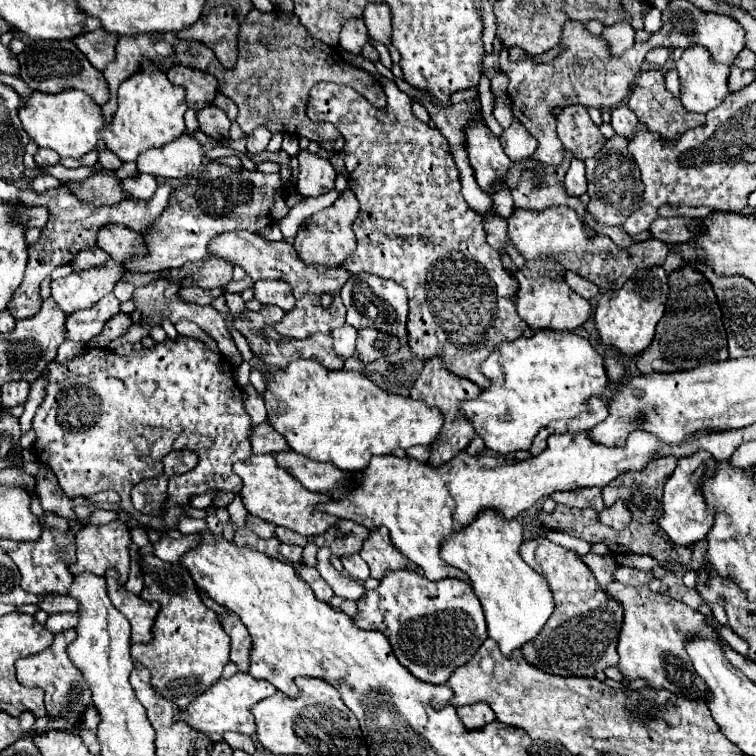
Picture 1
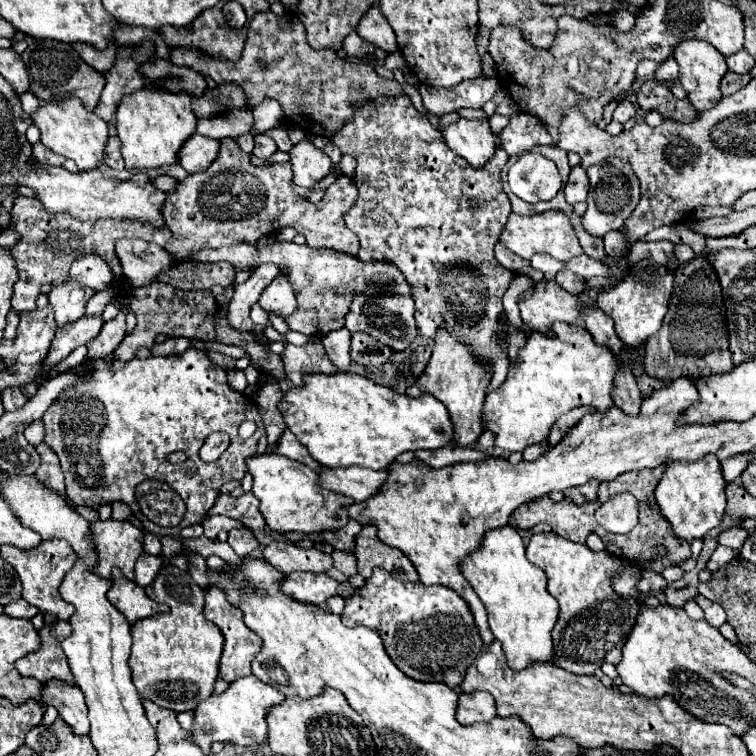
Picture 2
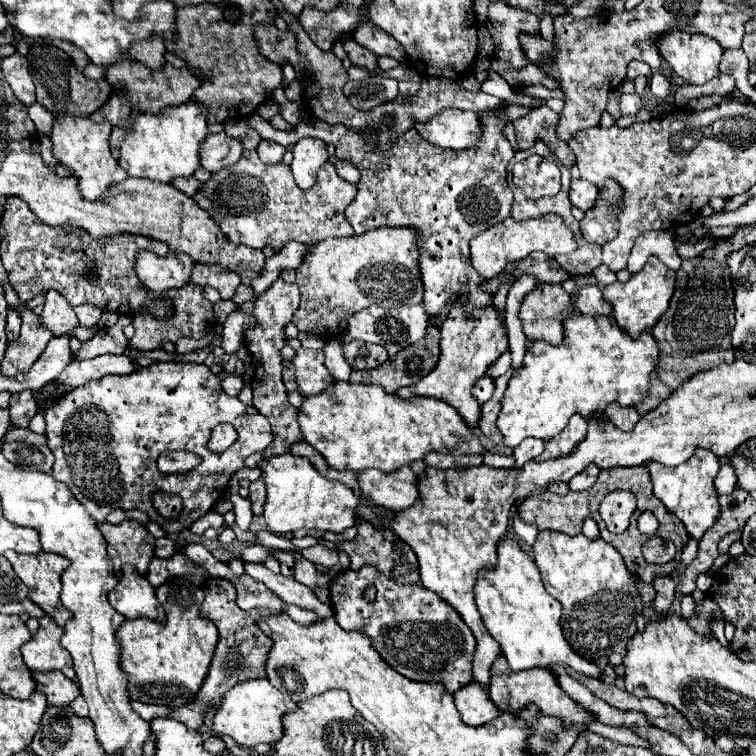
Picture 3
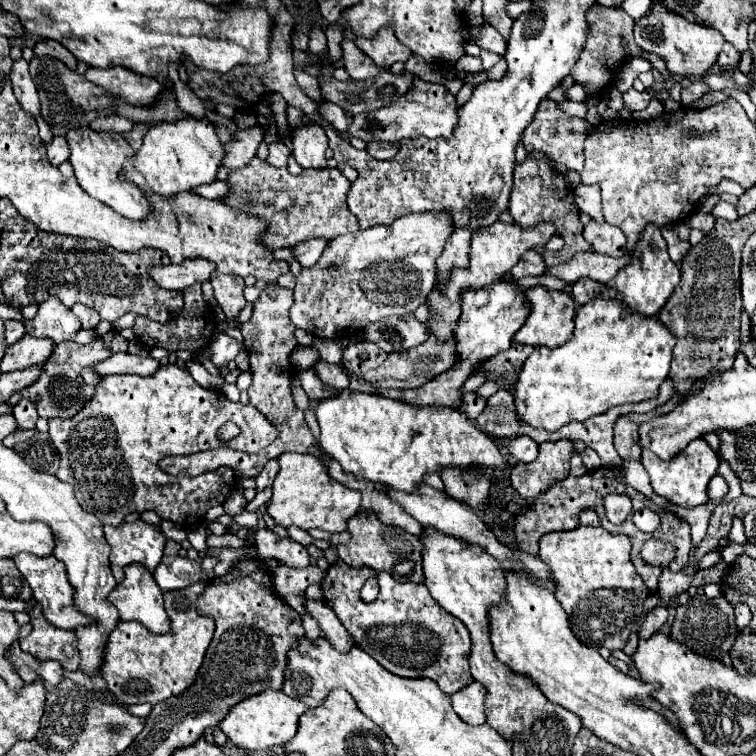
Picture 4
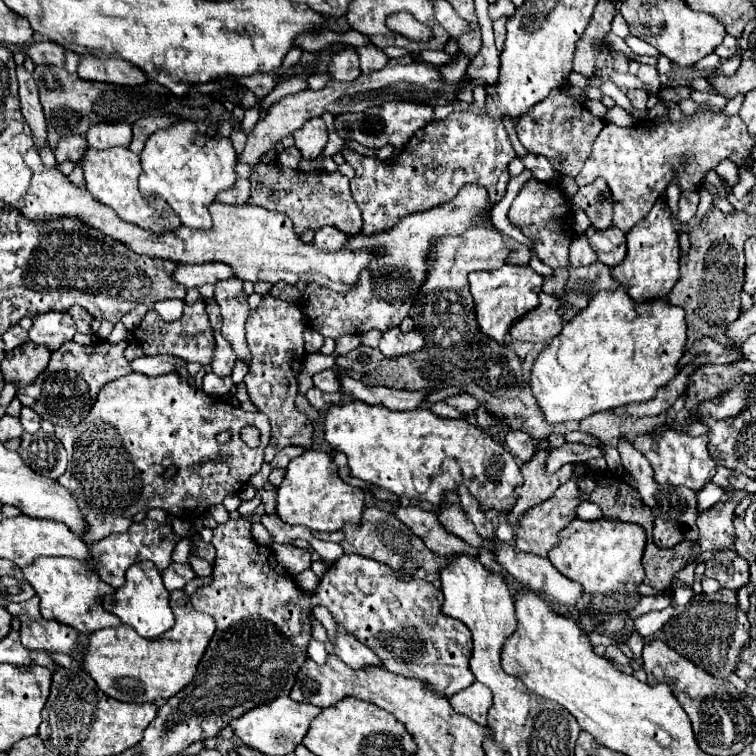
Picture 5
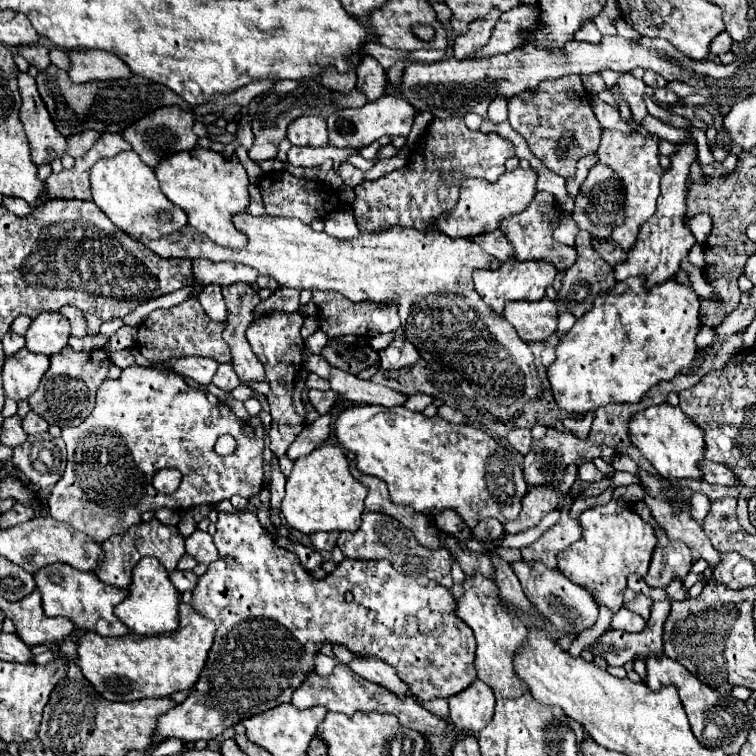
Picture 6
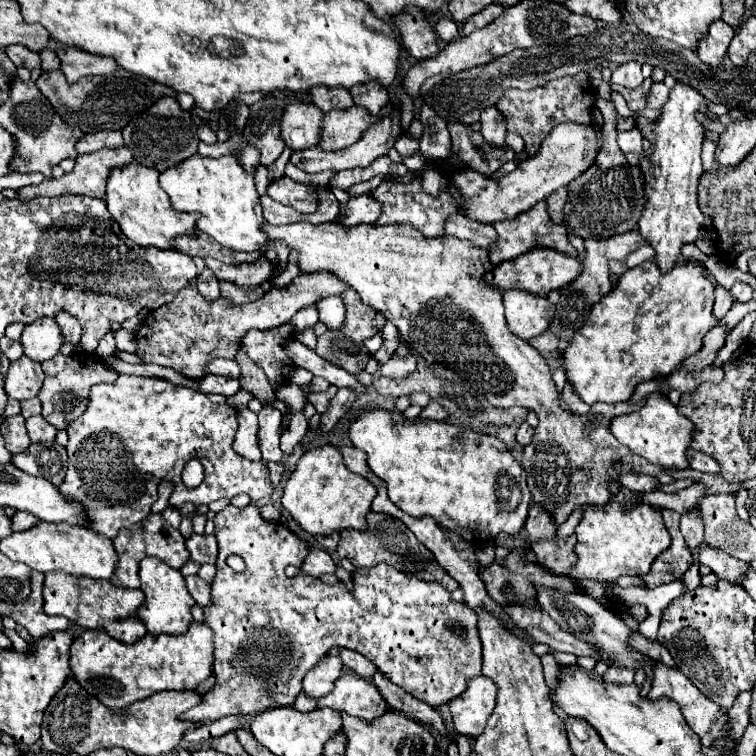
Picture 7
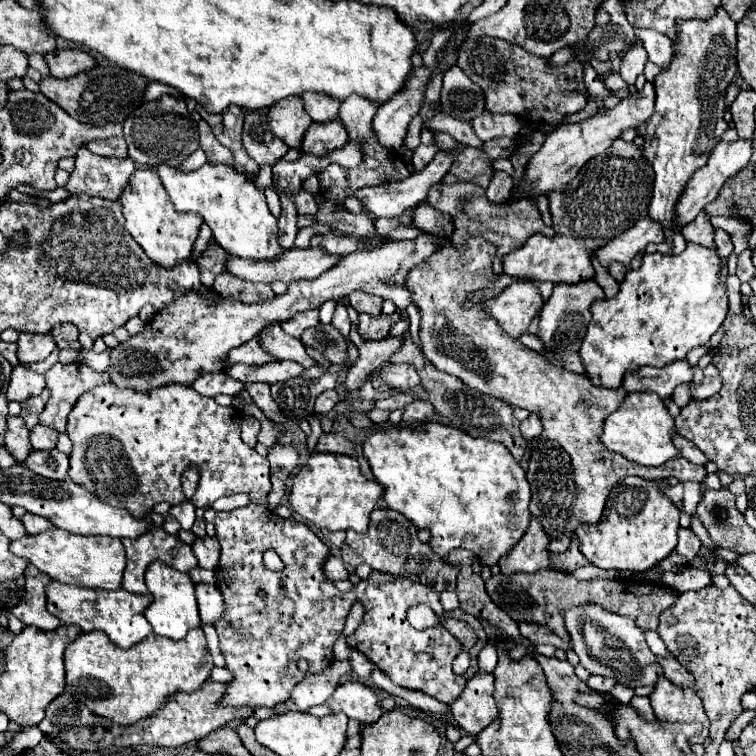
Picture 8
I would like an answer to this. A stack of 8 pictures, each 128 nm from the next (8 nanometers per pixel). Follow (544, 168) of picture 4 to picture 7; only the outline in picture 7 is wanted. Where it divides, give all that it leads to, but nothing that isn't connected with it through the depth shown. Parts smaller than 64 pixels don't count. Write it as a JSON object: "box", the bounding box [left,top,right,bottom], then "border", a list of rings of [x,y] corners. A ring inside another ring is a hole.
{"box":[490,202,576,266],"border":[[[538,202],[536,206],[532,206],[528,212],[522,212],[518,214],[516,218],[512,220],[502,220],[502,222],[494,222],[492,224],[498,232],[498,238],[496,242],[490,246],[490,262],[496,266],[504,260],[512,260],[524,252],[528,252],[530,248],[534,246],[548,246],[548,248],[556,248],[560,252],[566,252],[566,254],[574,254],[576,248],[570,244],[568,240],[568,230],[566,226],[562,224],[552,224],[550,218],[548,218],[548,212],[546,212],[546,202]]]}

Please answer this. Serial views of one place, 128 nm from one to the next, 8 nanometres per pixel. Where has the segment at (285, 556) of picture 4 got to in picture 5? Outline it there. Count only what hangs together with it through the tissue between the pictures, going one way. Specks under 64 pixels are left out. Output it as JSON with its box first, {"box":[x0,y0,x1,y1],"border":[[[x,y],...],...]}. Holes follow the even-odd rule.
{"box":[260,512,312,544],"border":[[[272,512],[272,514],[264,514],[262,520],[260,520],[268,532],[274,536],[274,542],[282,542],[282,544],[290,544],[292,540],[296,538],[304,538],[304,540],[310,540],[312,538],[312,532],[308,528],[294,528],[286,522],[280,520],[278,512]]]}

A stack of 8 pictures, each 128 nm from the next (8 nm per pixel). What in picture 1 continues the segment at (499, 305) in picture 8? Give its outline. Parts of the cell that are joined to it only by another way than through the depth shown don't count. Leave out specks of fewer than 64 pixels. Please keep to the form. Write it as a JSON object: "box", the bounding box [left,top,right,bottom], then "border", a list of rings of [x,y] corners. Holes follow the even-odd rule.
{"box":[516,260,590,332],"border":[[[530,260],[522,270],[518,270],[516,280],[520,284],[518,290],[518,316],[532,328],[532,330],[560,330],[570,332],[582,326],[590,316],[590,302],[578,296],[568,288],[564,282],[564,268],[552,264],[550,260]]]}

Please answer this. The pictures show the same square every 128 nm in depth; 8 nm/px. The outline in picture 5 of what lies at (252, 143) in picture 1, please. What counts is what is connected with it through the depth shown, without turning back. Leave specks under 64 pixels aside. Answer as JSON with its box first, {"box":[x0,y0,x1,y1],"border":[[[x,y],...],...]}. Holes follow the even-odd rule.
{"box":[278,146,302,168],"border":[[[296,146],[286,148],[286,150],[278,156],[278,162],[280,162],[282,166],[286,166],[286,168],[298,168],[300,160],[302,160],[302,152],[300,152]]]}

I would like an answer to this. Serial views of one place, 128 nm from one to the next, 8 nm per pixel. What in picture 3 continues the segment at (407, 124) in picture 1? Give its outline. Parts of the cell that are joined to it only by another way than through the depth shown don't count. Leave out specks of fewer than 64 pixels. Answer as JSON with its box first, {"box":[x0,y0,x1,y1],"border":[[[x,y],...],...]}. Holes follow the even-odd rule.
{"box":[290,100,514,406],"border":[[[502,100],[496,108],[480,112],[480,128],[482,134],[478,142],[470,148],[464,150],[446,150],[436,144],[426,142],[416,128],[410,128],[398,142],[382,152],[376,150],[368,140],[364,140],[360,134],[354,130],[348,130],[344,126],[332,126],[322,120],[316,122],[300,122],[290,130],[290,134],[298,136],[312,136],[320,138],[328,144],[336,146],[336,158],[350,162],[354,168],[360,170],[362,178],[356,184],[358,194],[356,198],[348,204],[346,208],[346,220],[352,224],[356,234],[362,234],[366,230],[378,228],[378,226],[412,226],[418,230],[418,240],[420,240],[420,270],[422,270],[422,280],[424,280],[424,308],[428,316],[440,314],[444,308],[446,300],[450,298],[452,292],[458,294],[458,300],[464,300],[466,304],[472,306],[484,306],[492,302],[492,294],[486,294],[480,290],[480,276],[470,264],[470,238],[476,234],[484,232],[484,228],[490,228],[492,224],[498,224],[500,220],[510,216],[512,208],[512,190],[508,186],[508,162],[514,156],[514,150],[508,142],[508,138],[502,134],[504,126],[510,122],[506,108],[512,106],[510,102]],[[482,378],[476,386],[474,386],[474,390],[472,390],[472,394],[474,394],[474,398],[476,398],[476,402],[482,406],[490,396],[492,396],[492,392],[494,392],[494,380],[492,378]]]}

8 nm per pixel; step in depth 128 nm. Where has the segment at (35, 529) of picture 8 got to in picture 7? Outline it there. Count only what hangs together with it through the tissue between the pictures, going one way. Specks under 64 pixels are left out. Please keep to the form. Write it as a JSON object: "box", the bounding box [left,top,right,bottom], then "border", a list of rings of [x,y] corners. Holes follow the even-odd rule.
{"box":[12,512,40,532],"border":[[[16,512],[16,516],[12,518],[12,524],[14,524],[14,530],[18,532],[24,532],[24,530],[30,530],[32,526],[36,526],[40,520],[36,520],[36,516],[32,516],[30,512]]]}

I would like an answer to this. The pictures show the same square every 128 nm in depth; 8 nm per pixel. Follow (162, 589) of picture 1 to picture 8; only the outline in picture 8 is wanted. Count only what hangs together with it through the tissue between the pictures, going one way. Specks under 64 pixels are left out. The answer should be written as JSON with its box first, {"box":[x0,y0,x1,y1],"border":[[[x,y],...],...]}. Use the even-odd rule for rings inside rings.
{"box":[64,628,212,726],"border":[[[194,628],[182,640],[150,634],[140,644],[120,650],[102,632],[84,632],[64,652],[66,692],[84,702],[90,712],[116,724],[130,726],[158,712],[174,694],[194,692],[210,678],[212,656],[206,646],[204,630]]]}

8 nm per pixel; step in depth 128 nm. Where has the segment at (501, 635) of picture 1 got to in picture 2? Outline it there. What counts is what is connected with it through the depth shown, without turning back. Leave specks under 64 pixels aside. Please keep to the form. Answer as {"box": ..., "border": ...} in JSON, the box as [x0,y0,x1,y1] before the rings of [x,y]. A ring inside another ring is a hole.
{"box":[460,526,558,670],"border":[[[512,526],[490,530],[478,552],[466,556],[460,564],[464,578],[486,606],[488,624],[496,640],[502,642],[508,666],[522,670],[528,662],[554,658],[552,630],[558,620],[558,602],[546,592],[546,576],[526,558],[520,534]]]}

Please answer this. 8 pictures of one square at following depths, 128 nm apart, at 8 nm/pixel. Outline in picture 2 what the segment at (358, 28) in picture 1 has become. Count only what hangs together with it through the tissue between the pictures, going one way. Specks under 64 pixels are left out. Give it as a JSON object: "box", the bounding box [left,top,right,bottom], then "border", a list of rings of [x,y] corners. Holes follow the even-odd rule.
{"box":[342,32,374,60],"border":[[[352,32],[352,34],[346,36],[342,48],[344,48],[346,56],[350,56],[350,58],[364,60],[366,56],[374,56],[374,46],[368,44],[368,42],[364,42],[364,40],[360,40],[360,36],[356,36],[356,32]]]}

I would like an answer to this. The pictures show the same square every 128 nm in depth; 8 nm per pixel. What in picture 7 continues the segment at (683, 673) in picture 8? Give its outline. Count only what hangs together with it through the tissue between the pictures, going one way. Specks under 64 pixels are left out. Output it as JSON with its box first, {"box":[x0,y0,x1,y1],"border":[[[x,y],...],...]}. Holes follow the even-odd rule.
{"box":[632,632,676,668],"border":[[[636,632],[636,640],[632,640],[632,644],[636,644],[636,648],[640,648],[640,652],[648,652],[648,656],[652,656],[652,660],[662,662],[662,664],[666,664],[670,668],[676,666],[674,660],[672,660],[672,656],[666,652],[666,648],[660,642],[650,642],[642,634]]]}

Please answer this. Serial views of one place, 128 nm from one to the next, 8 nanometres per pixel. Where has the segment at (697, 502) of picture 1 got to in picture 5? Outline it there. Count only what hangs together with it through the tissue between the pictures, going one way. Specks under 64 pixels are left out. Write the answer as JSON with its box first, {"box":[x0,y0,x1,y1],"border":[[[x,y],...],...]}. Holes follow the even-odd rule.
{"box":[634,424,716,490],"border":[[[668,424],[654,428],[648,434],[642,434],[634,440],[634,446],[648,458],[648,462],[652,464],[654,470],[654,480],[658,484],[672,484],[672,486],[688,486],[692,490],[700,490],[702,486],[706,486],[714,472],[716,472],[716,464],[710,458],[708,450],[708,436],[688,436],[682,432],[672,430]]]}

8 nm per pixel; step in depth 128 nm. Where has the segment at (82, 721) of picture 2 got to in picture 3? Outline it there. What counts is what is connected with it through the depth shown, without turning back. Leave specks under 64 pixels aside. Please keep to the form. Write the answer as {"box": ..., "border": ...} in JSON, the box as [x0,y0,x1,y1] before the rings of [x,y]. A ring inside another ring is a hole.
{"box":[32,672,80,706],"border":[[[32,672],[32,678],[36,682],[36,690],[44,692],[48,702],[54,706],[66,706],[80,694],[78,684],[62,676],[62,672]]]}

